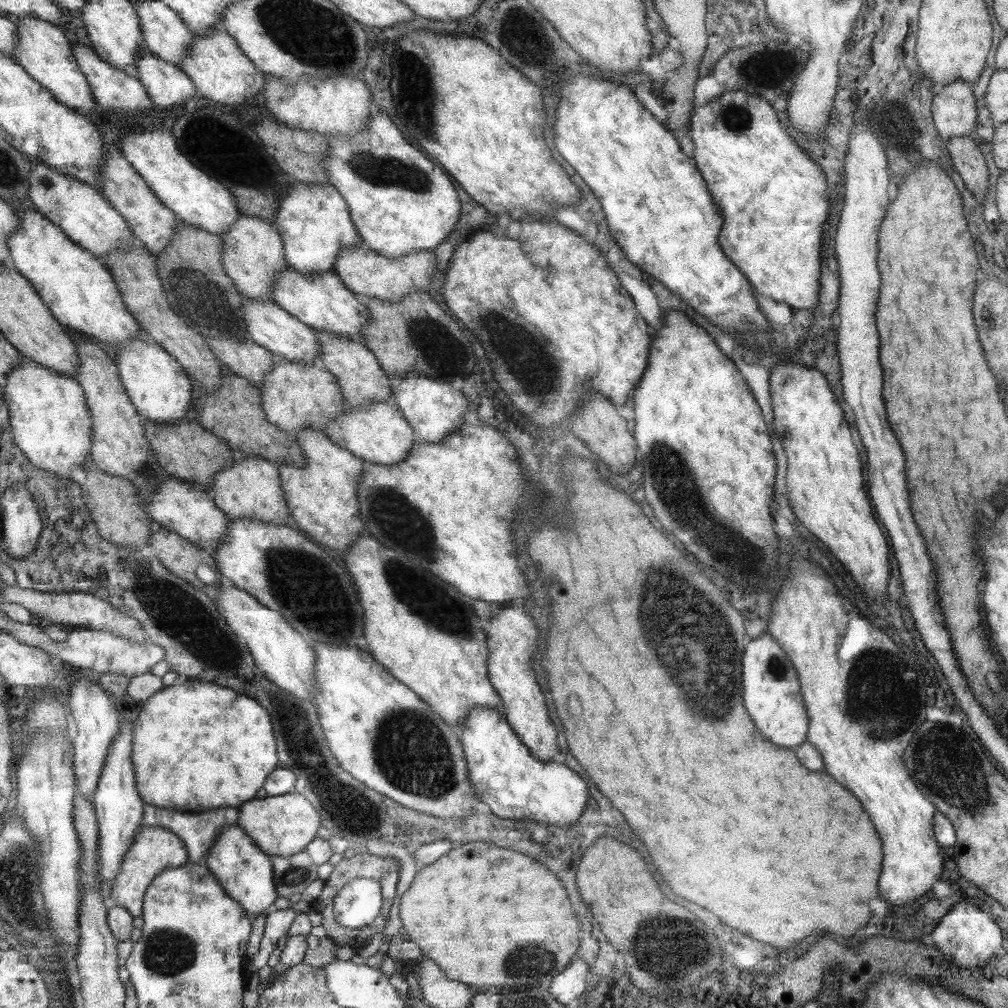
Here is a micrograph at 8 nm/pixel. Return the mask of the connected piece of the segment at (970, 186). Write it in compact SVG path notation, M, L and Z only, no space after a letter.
M969 136L950 138L947 141L947 149L965 188L982 204L988 190L988 171L982 152Z

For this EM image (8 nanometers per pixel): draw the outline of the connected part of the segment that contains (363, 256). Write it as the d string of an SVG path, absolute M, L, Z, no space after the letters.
M361 246L351 250L342 250L335 273L342 278L347 287L357 294L379 300L397 301L412 292L427 290L433 284L435 270L437 270L437 256L433 251L422 250L403 258L389 258L378 254L373 249Z

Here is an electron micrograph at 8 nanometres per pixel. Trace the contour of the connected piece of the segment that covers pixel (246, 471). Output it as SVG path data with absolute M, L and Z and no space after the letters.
M236 453L238 454L236 464L226 466L212 480L210 490L215 504L225 514L228 514L231 520L252 518L261 522L294 525L278 465L261 456L246 456Z

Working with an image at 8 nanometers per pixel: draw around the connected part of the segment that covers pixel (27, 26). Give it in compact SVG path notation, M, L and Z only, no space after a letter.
M35 18L16 21L20 44L18 44L13 57L39 84L48 88L61 104L76 109L82 114L93 112L96 98L92 86L88 76L85 76L80 67L80 62L74 53L74 44L71 44L69 36L65 34L61 25Z

